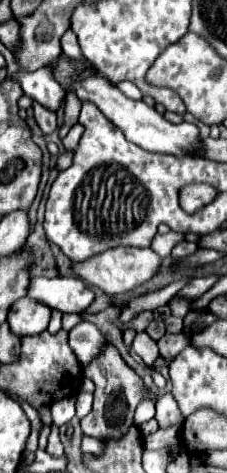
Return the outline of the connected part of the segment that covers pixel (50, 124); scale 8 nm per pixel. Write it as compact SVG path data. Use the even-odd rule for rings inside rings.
M33 103L33 111L35 111L35 121L41 127L43 135L49 135L49 133L53 133L57 129L57 117L55 117L55 113L47 111L39 103Z

